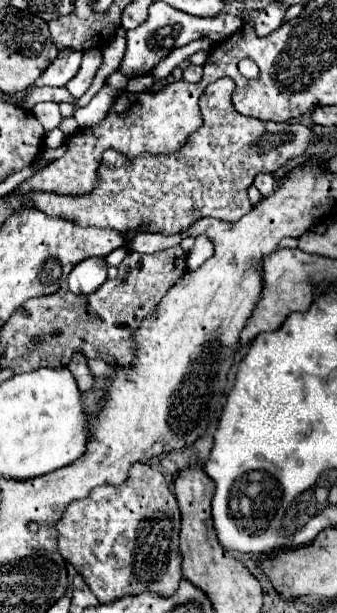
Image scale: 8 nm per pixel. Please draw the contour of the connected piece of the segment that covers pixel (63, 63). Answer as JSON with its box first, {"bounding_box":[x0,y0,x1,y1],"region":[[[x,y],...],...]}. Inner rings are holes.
{"bounding_box":[37,49,81,87],"region":[[[61,49],[57,59],[43,71],[43,75],[37,79],[37,85],[51,85],[51,87],[63,87],[67,85],[81,65],[81,53],[73,49]]]}

